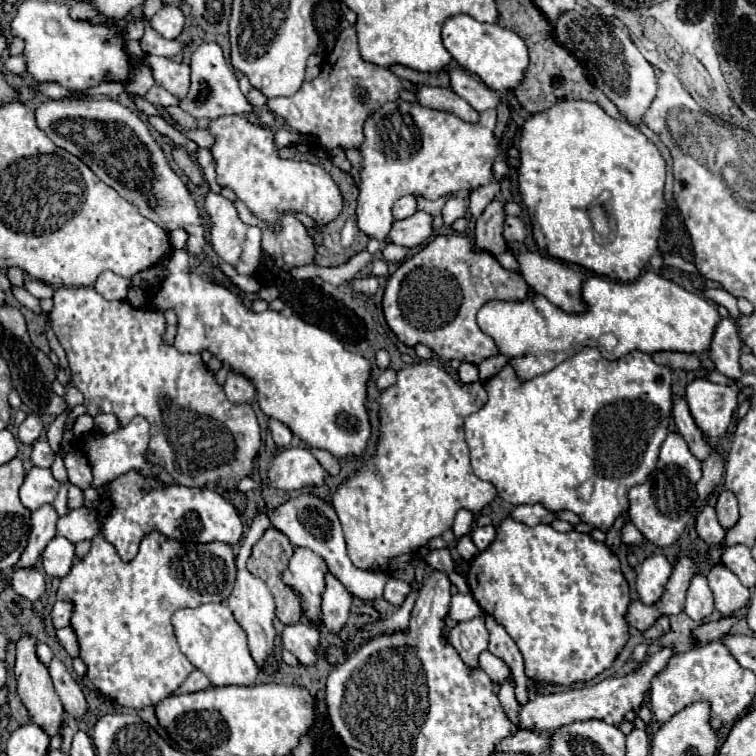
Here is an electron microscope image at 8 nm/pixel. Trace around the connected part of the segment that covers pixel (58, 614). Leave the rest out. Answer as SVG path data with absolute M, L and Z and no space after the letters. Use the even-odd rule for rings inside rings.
M56 602L56 604L52 606L52 612L50 612L54 628L64 628L64 626L68 626L70 614L72 614L72 604L70 604L70 602Z

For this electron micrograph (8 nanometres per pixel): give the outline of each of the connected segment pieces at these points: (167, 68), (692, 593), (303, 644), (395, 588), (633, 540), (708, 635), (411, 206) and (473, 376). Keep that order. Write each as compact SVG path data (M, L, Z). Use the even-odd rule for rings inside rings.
M148 54L146 62L148 62L158 86L166 88L170 94L174 94L180 100L186 96L188 80L190 80L188 64L180 64L180 62L174 62L174 60L168 60L162 56L154 56L154 54Z
M698 574L692 578L692 584L688 588L684 612L692 620L704 620L712 614L712 610L714 610L714 600L712 600L712 592L708 588L708 580L704 574Z
M298 622L298 624L286 626L280 638L282 638L282 646L290 650L304 666L314 666L322 656L320 632L312 624Z
M390 578L390 580L386 582L386 588L384 588L384 600L390 602L390 604L400 606L400 604L404 602L404 598L408 596L408 592L410 592L410 584L408 584L408 582Z
M628 522L628 524L624 526L624 530L622 530L622 542L628 544L628 546L636 546L636 544L640 544L642 540L644 540L644 536L634 528L632 522Z
M722 616L716 622L706 622L706 624L702 624L702 626L698 626L694 630L694 636L698 638L700 644L708 644L712 640L720 640L720 636L726 634L736 624L736 620L738 620L736 616Z
M402 196L400 200L394 202L392 206L392 216L394 220L404 220L416 212L416 200L414 196Z
M462 362L460 368L458 368L458 376L464 384L470 384L470 382L476 382L478 380L478 368L476 364L470 364L470 362Z

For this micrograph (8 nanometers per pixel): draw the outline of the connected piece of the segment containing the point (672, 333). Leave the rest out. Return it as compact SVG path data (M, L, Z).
M654 270L644 272L640 278L632 282L618 282L610 280L604 276L588 276L582 284L582 302L586 310L582 314L568 314L548 302L542 294L532 294L526 296L524 300L488 300L480 310L478 310L478 326L484 334L488 334L502 356L508 358L508 364L516 370L516 376L526 382L532 380L534 376L546 374L554 366L558 366L562 360L570 358L572 354L580 352L586 346L598 348L606 360L618 360L620 356L640 350L646 354L662 352L662 350L672 350L672 352L702 352L710 348L712 332L720 320L716 304L710 302L704 296L692 294L684 290L682 286L674 284L672 280L662 278Z

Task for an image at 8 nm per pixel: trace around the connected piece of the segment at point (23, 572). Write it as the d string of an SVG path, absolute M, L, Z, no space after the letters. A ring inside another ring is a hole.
M14 568L12 588L16 594L24 596L26 600L36 602L44 594L46 582L44 582L44 576L36 568Z

